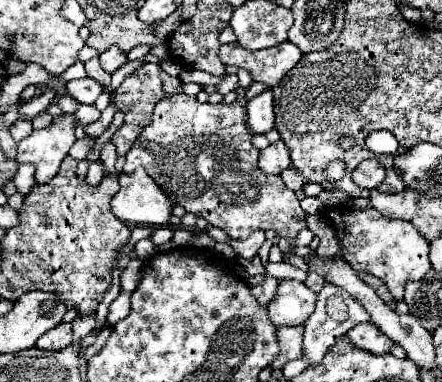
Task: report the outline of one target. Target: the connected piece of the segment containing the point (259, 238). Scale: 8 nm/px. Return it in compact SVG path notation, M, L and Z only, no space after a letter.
M256 230L254 234L250 234L250 238L246 238L244 242L242 240L230 240L230 246L236 250L238 256L242 258L254 258L258 254L258 248L262 246L262 242L266 240L264 232L262 230Z

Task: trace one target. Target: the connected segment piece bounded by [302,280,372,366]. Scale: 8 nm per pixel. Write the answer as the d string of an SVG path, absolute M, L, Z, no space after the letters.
M326 280L326 286L318 294L318 306L316 306L314 314L302 324L304 326L304 356L308 358L310 366L318 364L322 360L322 354L326 354L326 350L342 334L346 334L346 330L350 330L352 326L356 326L360 322L372 322L368 310L352 294L348 294L340 286L334 286L330 280Z

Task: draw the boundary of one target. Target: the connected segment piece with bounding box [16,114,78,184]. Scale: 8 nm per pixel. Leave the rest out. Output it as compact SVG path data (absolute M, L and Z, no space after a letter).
M74 114L56 116L44 130L34 130L28 138L18 142L18 162L30 162L36 166L36 182L50 182L60 168L60 162L68 156L68 150L76 142L74 130L78 122Z

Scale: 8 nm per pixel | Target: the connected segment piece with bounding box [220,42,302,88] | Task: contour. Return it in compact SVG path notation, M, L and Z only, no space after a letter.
M236 42L220 46L220 60L224 66L244 68L252 74L254 82L262 82L266 88L274 88L282 76L298 64L302 58L302 50L292 42L278 44L274 48L250 52L242 50Z

